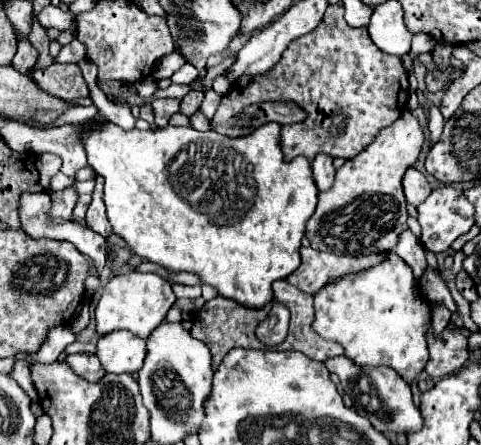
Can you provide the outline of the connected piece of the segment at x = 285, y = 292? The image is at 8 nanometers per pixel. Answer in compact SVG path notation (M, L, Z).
M285 279L275 281L275 301L283 303L291 311L291 325L287 339L279 345L279 349L301 351L315 361L325 361L335 355L343 355L343 347L335 341L327 341L319 337L311 329L313 321L313 295L299 291L289 285Z

